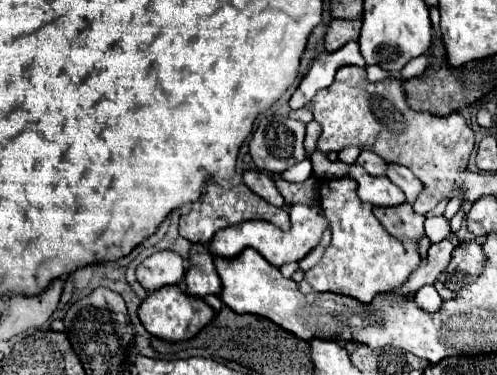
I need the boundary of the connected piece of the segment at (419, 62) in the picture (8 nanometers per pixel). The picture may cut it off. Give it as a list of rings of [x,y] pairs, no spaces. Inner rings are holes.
[[[421,55],[421,57],[415,57],[413,61],[409,61],[401,71],[391,71],[389,75],[395,77],[395,79],[403,79],[405,81],[405,79],[421,75],[425,69],[427,69],[427,57]]]

